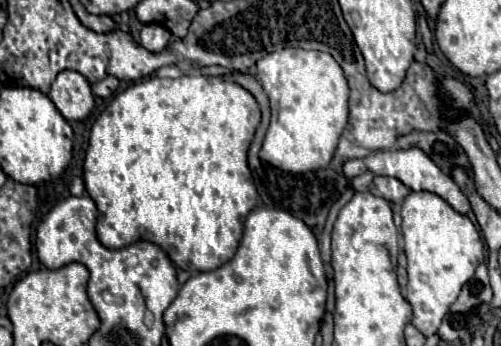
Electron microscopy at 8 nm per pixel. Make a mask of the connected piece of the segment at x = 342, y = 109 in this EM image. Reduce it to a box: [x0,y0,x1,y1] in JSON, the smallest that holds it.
[256,49,348,173]

